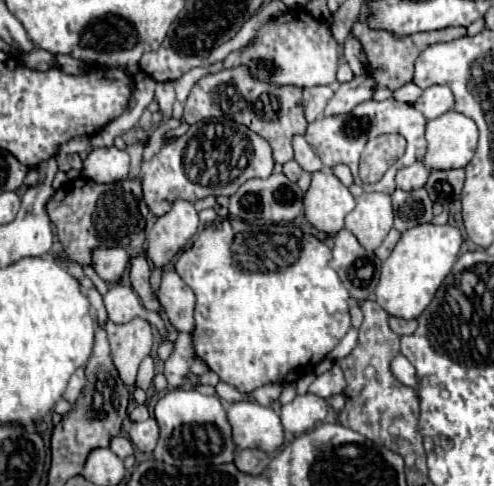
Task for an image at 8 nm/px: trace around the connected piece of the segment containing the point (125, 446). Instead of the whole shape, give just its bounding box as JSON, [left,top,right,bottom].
[109,436,133,460]

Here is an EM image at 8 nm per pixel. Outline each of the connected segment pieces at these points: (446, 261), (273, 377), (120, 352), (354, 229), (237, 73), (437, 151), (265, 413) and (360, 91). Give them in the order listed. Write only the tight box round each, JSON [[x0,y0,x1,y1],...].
[[375,224,461,318],[175,220,351,392],[105,318,153,386],[345,192,393,250],[183,66,307,164],[423,110,477,170],[227,400,283,454],[325,76,375,116]]

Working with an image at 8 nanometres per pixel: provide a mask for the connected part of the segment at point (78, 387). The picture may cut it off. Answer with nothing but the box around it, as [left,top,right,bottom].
[63,368,85,404]

